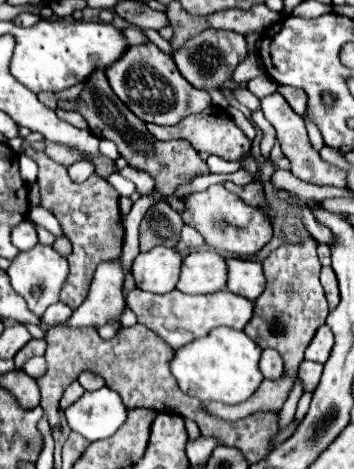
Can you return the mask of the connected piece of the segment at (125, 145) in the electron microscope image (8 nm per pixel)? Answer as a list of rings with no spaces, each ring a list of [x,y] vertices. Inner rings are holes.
[[[97,70],[93,72],[93,76],[89,76],[81,96],[77,100],[71,102],[59,102],[59,108],[63,110],[75,110],[81,116],[85,116],[85,120],[89,120],[89,128],[97,138],[107,138],[113,140],[119,148],[119,154],[127,160],[127,164],[131,168],[143,170],[147,172],[153,180],[155,180],[155,192],[167,196],[169,204],[177,210],[183,212],[185,208],[185,196],[177,198],[175,190],[179,186],[191,184],[197,176],[207,174],[207,164],[205,160],[201,160],[201,156],[195,152],[195,148],[187,142],[187,140],[167,140],[161,142],[157,140],[153,134],[149,134],[149,130],[145,128],[145,122],[139,120],[109,88],[109,82],[105,80],[105,72]]]

